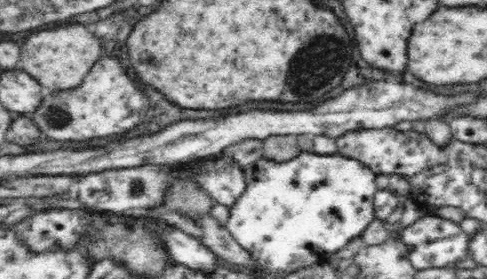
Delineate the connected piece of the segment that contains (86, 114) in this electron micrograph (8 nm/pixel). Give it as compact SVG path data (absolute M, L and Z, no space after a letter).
M101 59L91 73L87 73L83 85L71 93L61 93L59 99L43 101L43 107L37 111L37 127L41 127L45 138L55 141L87 141L103 139L111 135L123 135L129 129L137 127L147 115L147 105L143 105L145 95L133 85L125 75L123 67L115 59Z

